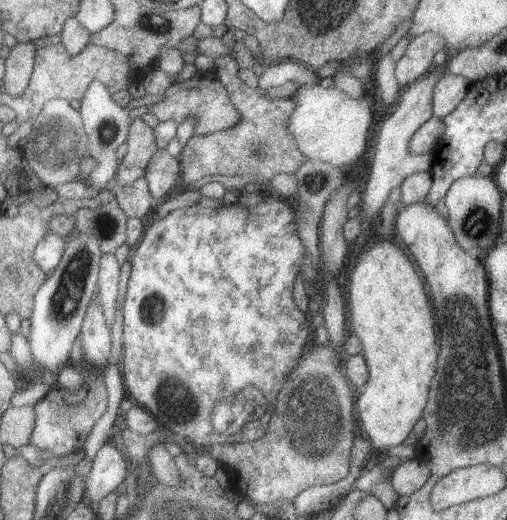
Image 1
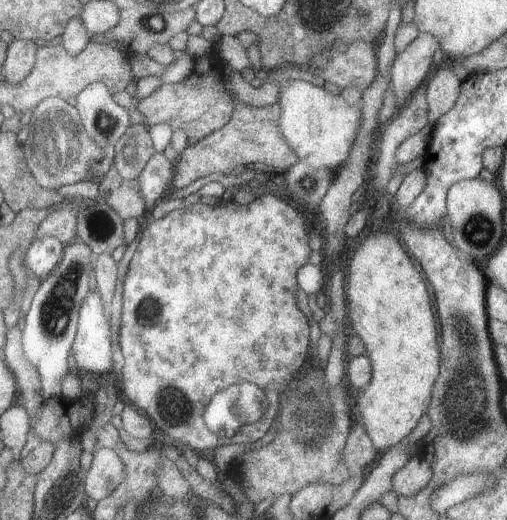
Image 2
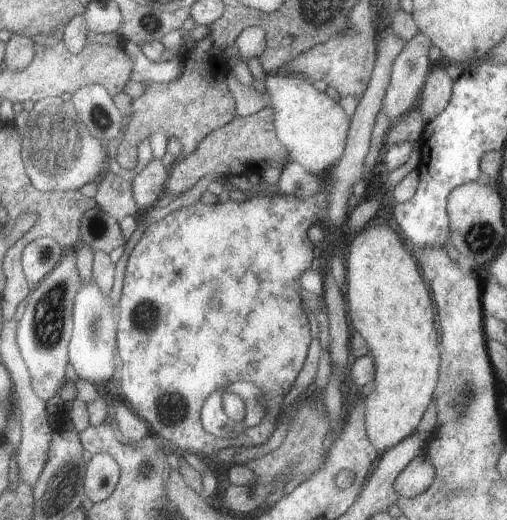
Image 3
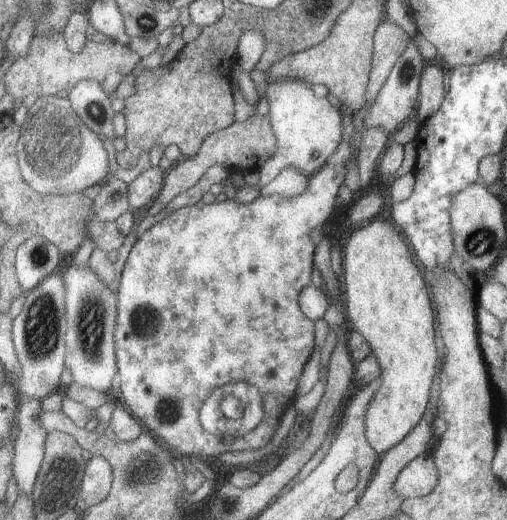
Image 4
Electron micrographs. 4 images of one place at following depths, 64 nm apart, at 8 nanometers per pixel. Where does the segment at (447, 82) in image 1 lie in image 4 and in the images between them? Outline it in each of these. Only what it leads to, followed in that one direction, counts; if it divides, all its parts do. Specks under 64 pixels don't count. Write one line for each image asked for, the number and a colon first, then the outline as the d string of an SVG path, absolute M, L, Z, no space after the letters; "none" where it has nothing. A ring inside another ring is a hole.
2: M437 70L427 82L427 118L429 122L437 122L445 112L453 108L459 98L463 80L459 80L451 70Z
3: M435 64L431 66L429 76L427 76L423 90L419 94L421 114L423 114L425 122L435 120L447 108L451 94L453 94L453 84L455 84L455 80L449 78L447 70L443 70Z
4: M427 64L423 68L421 84L419 84L419 106L415 110L415 116L425 122L431 118L439 108L443 98L447 96L447 84L443 82L443 70L437 64Z

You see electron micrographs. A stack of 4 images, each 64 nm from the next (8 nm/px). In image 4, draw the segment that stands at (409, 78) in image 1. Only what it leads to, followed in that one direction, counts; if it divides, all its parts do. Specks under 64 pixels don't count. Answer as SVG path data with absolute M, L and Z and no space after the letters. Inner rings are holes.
M417 38L409 40L405 50L401 52L397 62L393 64L385 86L381 86L375 102L371 104L369 114L365 116L365 128L381 124L387 134L393 134L393 130L399 128L399 124L403 124L407 118L413 118L413 114L415 114L415 110L419 106L419 84L421 84L421 76L423 76L423 68L425 66L427 66L427 62L421 56L419 40Z

